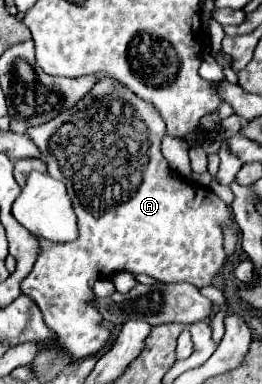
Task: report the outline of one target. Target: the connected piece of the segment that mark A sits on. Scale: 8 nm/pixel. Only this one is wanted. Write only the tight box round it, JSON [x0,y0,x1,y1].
[22,77,232,361]

